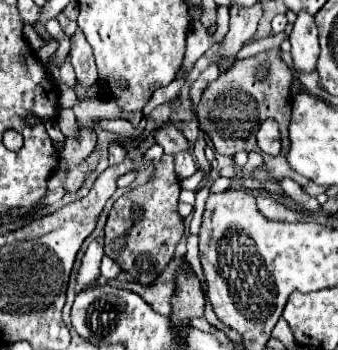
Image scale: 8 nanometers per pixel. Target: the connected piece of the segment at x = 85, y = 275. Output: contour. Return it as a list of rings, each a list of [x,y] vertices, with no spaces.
[[[91,242],[85,256],[81,258],[81,268],[77,272],[77,280],[75,280],[77,294],[89,288],[101,276],[101,258],[103,258],[103,246],[97,242]]]

